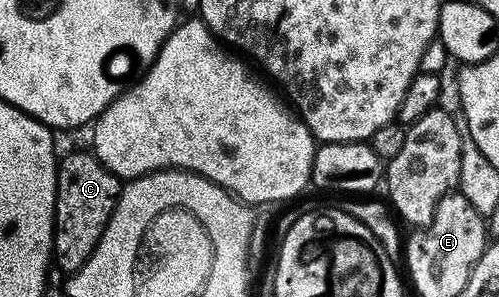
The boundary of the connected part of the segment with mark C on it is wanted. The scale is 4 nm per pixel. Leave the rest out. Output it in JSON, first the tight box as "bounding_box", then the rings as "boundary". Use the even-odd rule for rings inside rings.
{"bounding_box":[52,150,124,276],"boundary":[[[78,150],[75,154],[70,154],[65,159],[64,157],[59,161],[58,164],[58,179],[56,180],[56,200],[54,201],[54,248],[52,251],[52,262],[55,267],[58,266],[63,270],[63,275],[69,276],[76,273],[85,262],[92,256],[92,252],[96,248],[96,244],[100,244],[100,236],[104,236],[104,228],[108,228],[108,220],[112,216],[112,212],[116,208],[118,203],[118,197],[122,195],[122,187],[124,185],[123,179],[115,176],[111,170],[109,170],[100,159],[94,155],[93,152],[87,152],[86,154],[82,150]]]}

